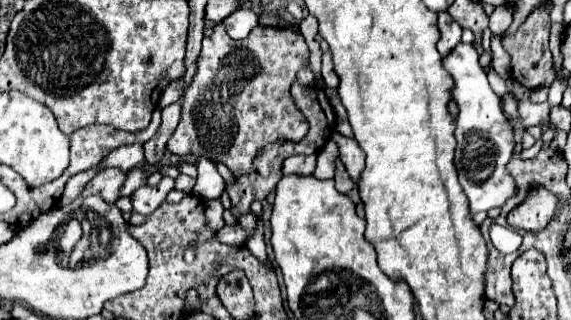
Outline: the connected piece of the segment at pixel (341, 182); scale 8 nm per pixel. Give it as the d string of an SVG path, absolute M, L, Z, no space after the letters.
M341 160L335 162L335 178L333 180L335 180L335 188L339 192L343 192L343 194L349 194L355 188L355 184L351 182L351 178L349 178L349 174L347 174L347 170L345 170Z

